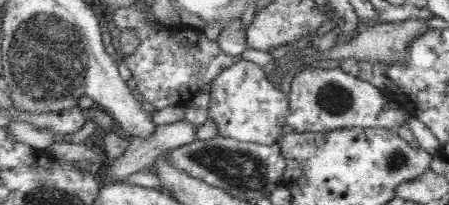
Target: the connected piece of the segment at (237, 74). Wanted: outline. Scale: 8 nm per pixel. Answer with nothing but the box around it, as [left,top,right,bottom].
[207,60,290,145]

